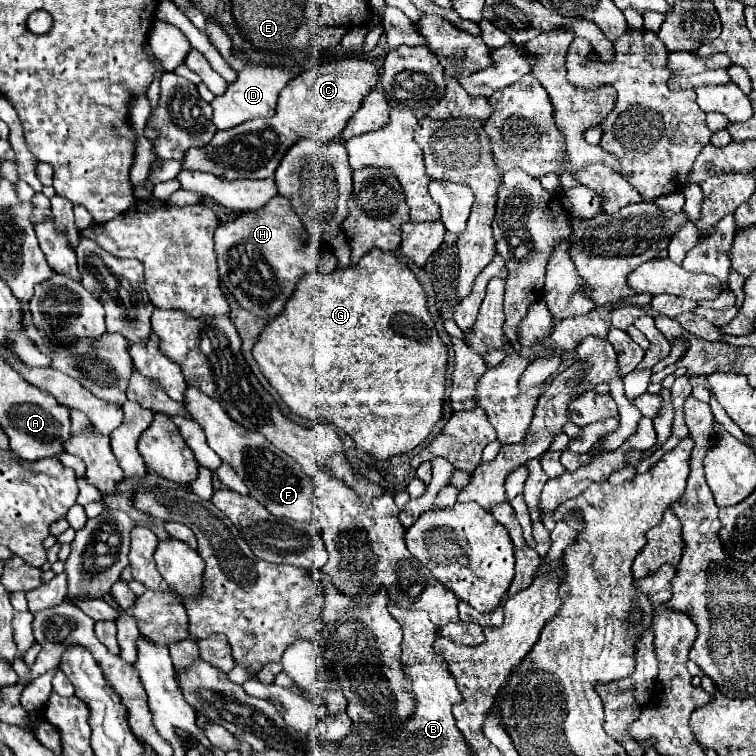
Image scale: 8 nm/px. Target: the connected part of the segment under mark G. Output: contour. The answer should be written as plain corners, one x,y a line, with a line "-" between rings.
345,234
331,238
329,246
341,268
331,274
311,272
299,280
283,312
269,320
259,334
253,358
293,414
333,424
349,434
357,448
377,460
387,460
395,454
411,452
425,442
441,418
447,348
437,336
427,312
421,284
393,252
373,248
359,264
351,266
351,250

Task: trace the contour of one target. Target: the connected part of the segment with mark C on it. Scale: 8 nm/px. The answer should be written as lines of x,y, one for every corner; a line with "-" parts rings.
349,56
335,62
322,62
295,76
279,94
277,108
271,118
253,118
243,122
241,126
229,130
217,130
213,140
201,148
185,150
181,164
183,170
193,172
209,172
217,178
225,178
229,182
249,178
269,178
279,166
287,148
303,138
315,136
321,142
339,140
341,130
347,120
361,106
361,98
369,94
369,90
377,84
379,70
373,62
361,56

